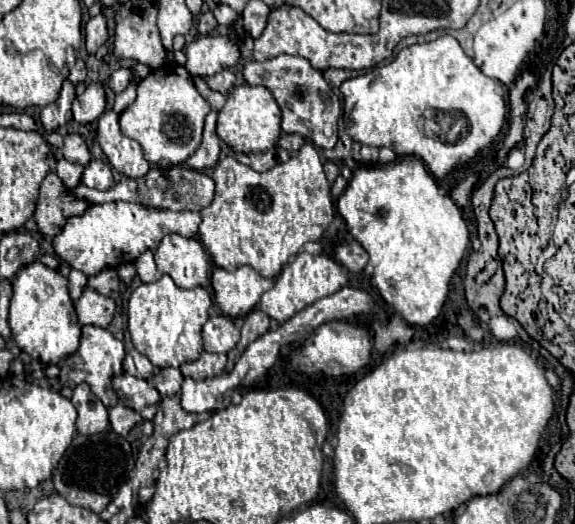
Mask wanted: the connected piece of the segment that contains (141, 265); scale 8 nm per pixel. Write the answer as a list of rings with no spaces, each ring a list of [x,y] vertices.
[[[146,250],[140,258],[136,258],[134,266],[136,266],[136,272],[138,272],[138,276],[140,276],[142,282],[154,282],[154,280],[158,280],[158,276],[160,276],[158,270],[156,270],[154,256],[152,256],[150,250]]]

